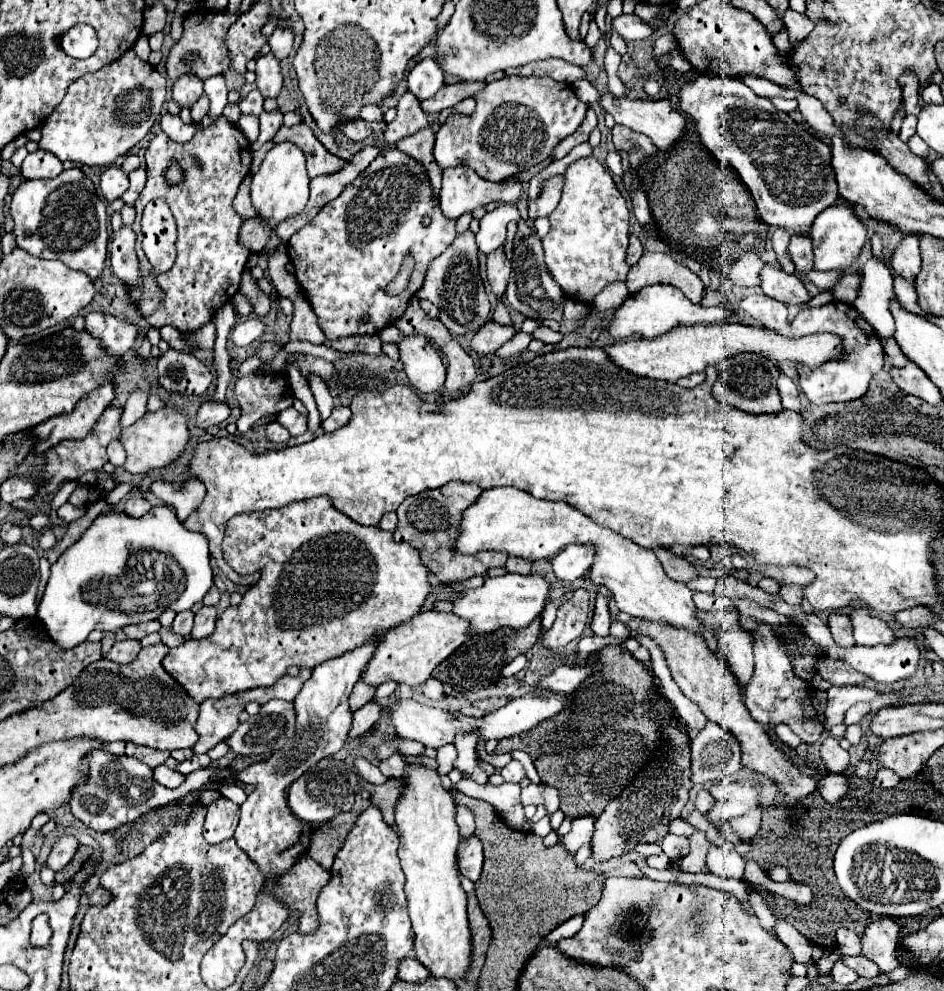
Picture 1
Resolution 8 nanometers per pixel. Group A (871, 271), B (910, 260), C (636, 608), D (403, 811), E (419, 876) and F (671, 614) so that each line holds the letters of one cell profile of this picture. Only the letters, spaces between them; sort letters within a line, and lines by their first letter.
A
B
C F
D E

